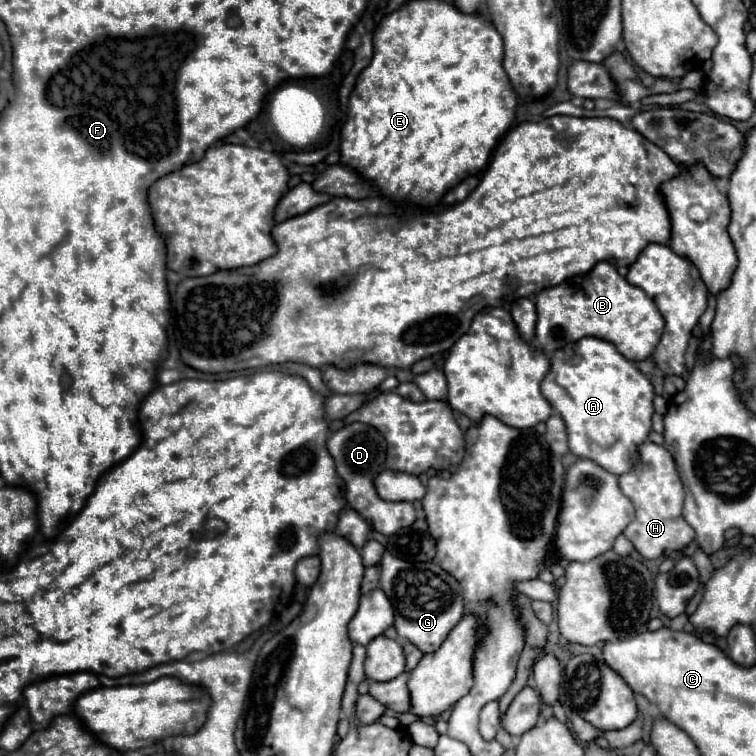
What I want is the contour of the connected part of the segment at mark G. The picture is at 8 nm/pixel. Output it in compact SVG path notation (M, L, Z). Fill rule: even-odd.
M385 553L381 559L381 589L393 601L397 635L409 639L423 653L437 651L447 639L449 631L465 615L465 605L457 579L433 561L405 563L403 559Z

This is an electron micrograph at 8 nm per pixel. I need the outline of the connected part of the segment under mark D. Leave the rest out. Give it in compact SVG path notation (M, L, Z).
M351 423L343 429L339 429L337 433L333 433L327 441L327 449L329 455L335 461L337 467L337 475L345 481L347 485L347 501L349 505L363 515L363 519L371 519L375 531L383 533L383 535L395 535L399 529L409 527L411 523L415 523L415 509L411 503L389 503L379 499L375 487L373 487L373 479L375 473L383 471L383 461L385 461L385 449L387 445L383 443L383 437L379 435L379 431L375 431L373 427L365 425L365 423Z

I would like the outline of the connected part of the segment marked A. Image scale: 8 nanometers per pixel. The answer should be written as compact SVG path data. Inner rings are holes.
M583 337L557 349L551 357L551 369L541 383L541 393L563 417L569 451L575 457L591 459L613 475L623 475L631 469L631 451L651 431L655 393L649 379L613 343Z

